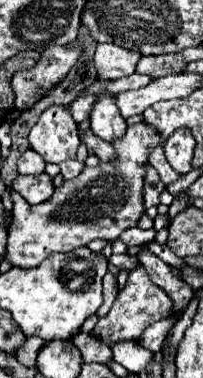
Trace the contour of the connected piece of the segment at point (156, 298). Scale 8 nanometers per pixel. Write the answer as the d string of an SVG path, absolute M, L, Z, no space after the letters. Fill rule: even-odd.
M140 267L140 269L136 269L136 271L132 271L132 273L128 275L126 287L118 293L118 297L116 297L110 313L108 313L106 317L98 319L98 325L94 327L94 333L96 333L106 345L114 345L114 343L124 341L124 339L126 339L126 341L128 341L128 339L138 341L140 335L142 335L142 331L144 331L148 325L152 325L152 323L156 323L156 321L160 321L160 319L166 319L166 317L170 315L170 311L172 311L172 299L170 299L160 287L156 287L156 285L150 281L150 277L146 275L146 271Z

